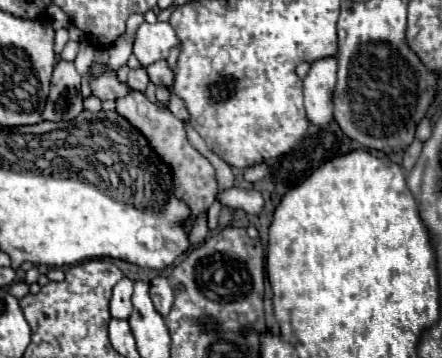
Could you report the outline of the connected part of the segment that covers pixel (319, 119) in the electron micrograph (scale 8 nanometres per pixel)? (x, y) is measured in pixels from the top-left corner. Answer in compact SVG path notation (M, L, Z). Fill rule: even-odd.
M325 57L311 63L311 71L303 79L305 111L313 125L327 125L333 121L333 91L337 81L337 59Z

